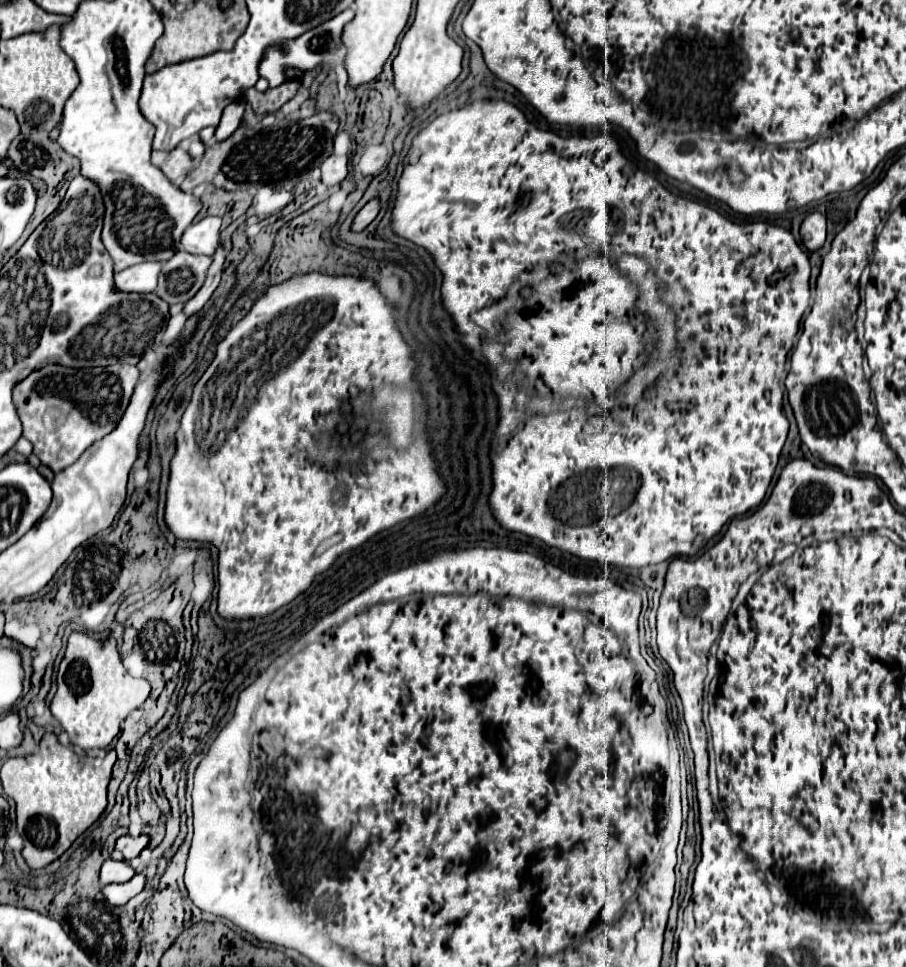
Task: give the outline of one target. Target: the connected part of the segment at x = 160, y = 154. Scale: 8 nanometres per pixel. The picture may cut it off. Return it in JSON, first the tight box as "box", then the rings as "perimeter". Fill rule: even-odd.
{"box":[151,145,193,185],"perimeter":[[[179,145],[171,153],[169,151],[153,151],[151,157],[153,165],[159,167],[171,183],[181,185],[181,181],[187,177],[187,173],[193,169],[193,157]]]}

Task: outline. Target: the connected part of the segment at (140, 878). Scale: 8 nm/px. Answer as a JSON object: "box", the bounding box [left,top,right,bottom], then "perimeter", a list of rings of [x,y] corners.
{"box":[101,873,145,905],"perimeter":[[[137,873],[131,881],[121,885],[105,885],[101,891],[105,901],[109,901],[109,905],[125,905],[143,891],[143,885],[145,885],[145,875]]]}

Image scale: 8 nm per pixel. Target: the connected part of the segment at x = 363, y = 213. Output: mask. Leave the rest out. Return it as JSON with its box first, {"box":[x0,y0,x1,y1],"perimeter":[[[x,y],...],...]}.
{"box":[351,197,381,231],"perimeter":[[[379,197],[371,199],[371,201],[357,213],[357,217],[355,217],[351,229],[353,229],[353,231],[363,231],[363,229],[377,217],[379,209],[381,209],[381,199],[379,199]]]}

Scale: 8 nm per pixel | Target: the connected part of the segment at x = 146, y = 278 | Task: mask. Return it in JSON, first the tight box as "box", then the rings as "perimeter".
{"box":[114,263,161,293],"perimeter":[[[139,263],[121,273],[114,271],[114,285],[125,293],[151,293],[157,287],[161,263]]]}

